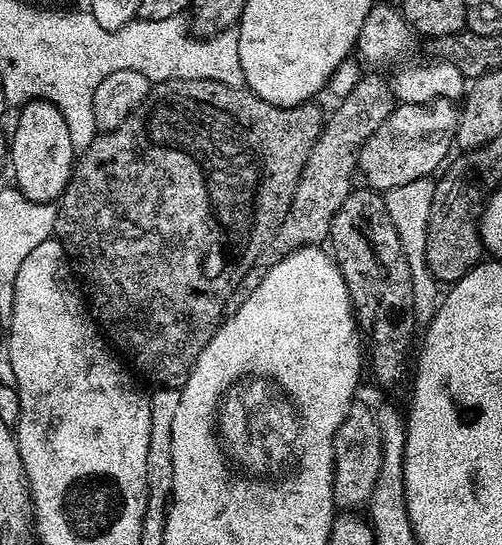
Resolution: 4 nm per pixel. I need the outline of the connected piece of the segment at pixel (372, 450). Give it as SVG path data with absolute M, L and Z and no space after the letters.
M354 400L337 432L335 442L335 501L342 510L357 511L368 506L369 497L375 491L375 479L379 479L382 462L382 444L374 406Z

